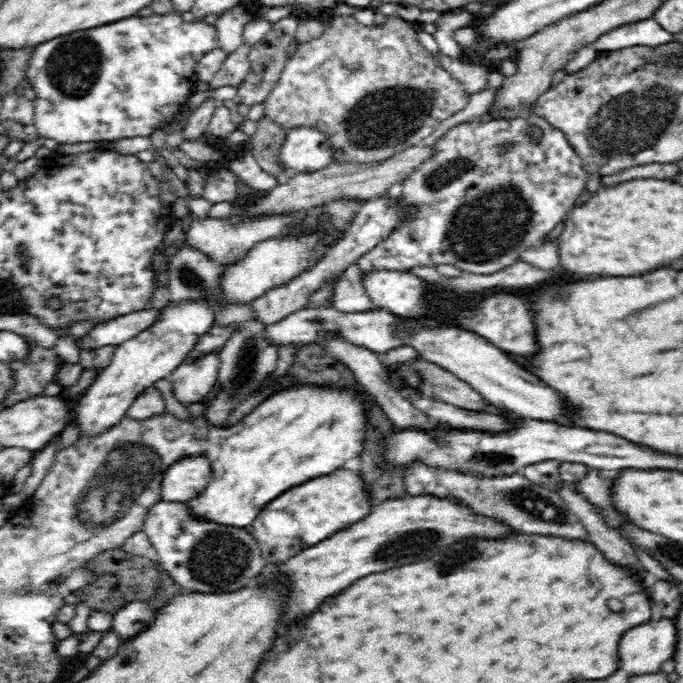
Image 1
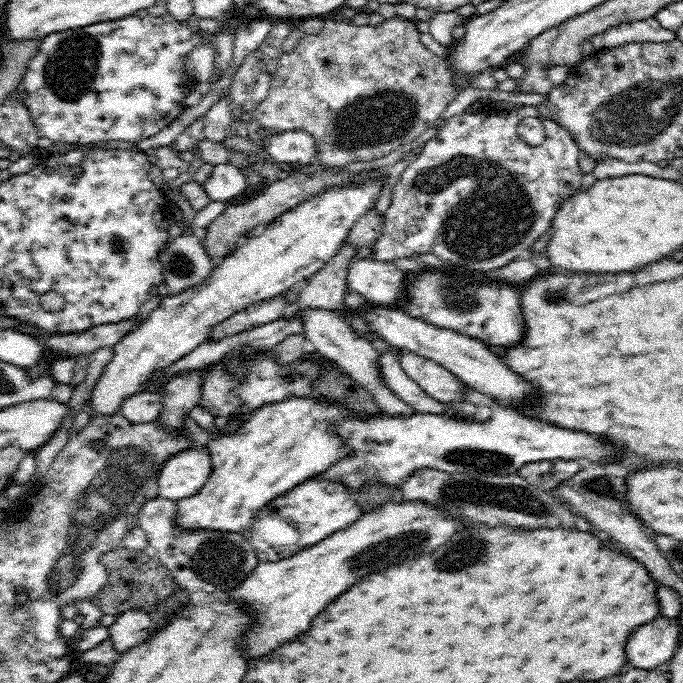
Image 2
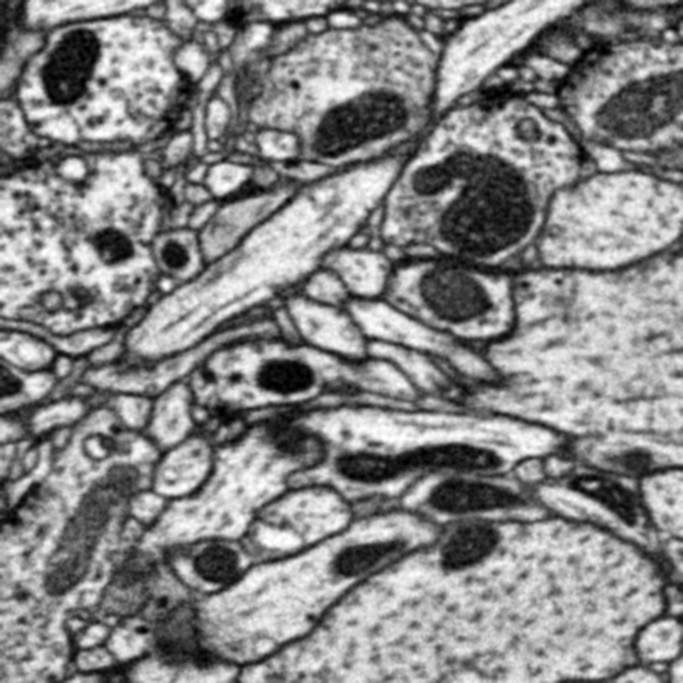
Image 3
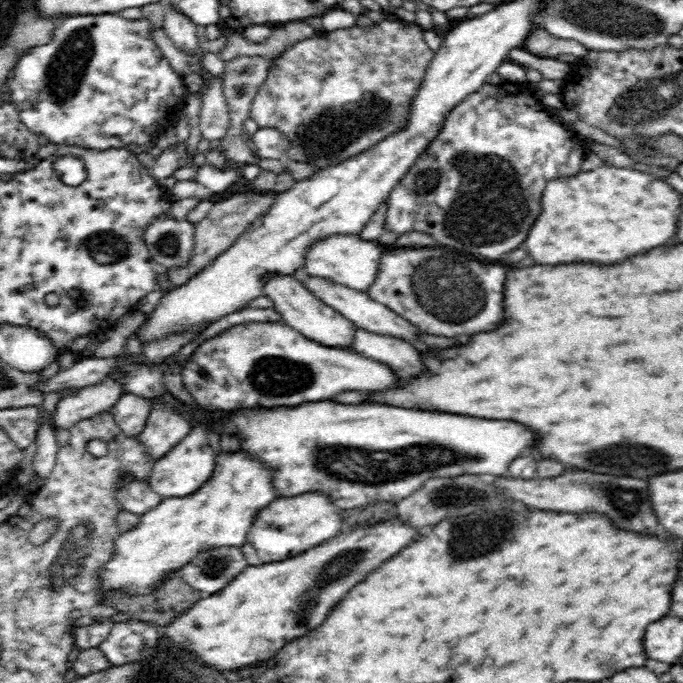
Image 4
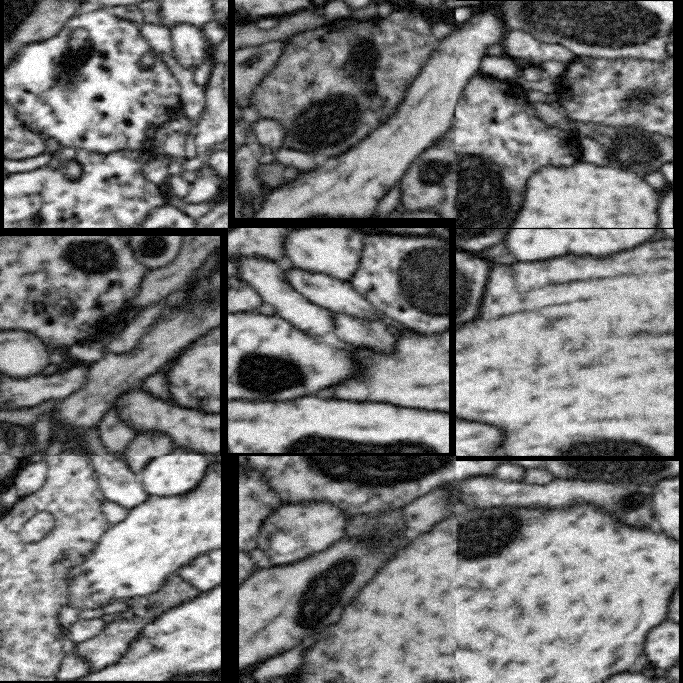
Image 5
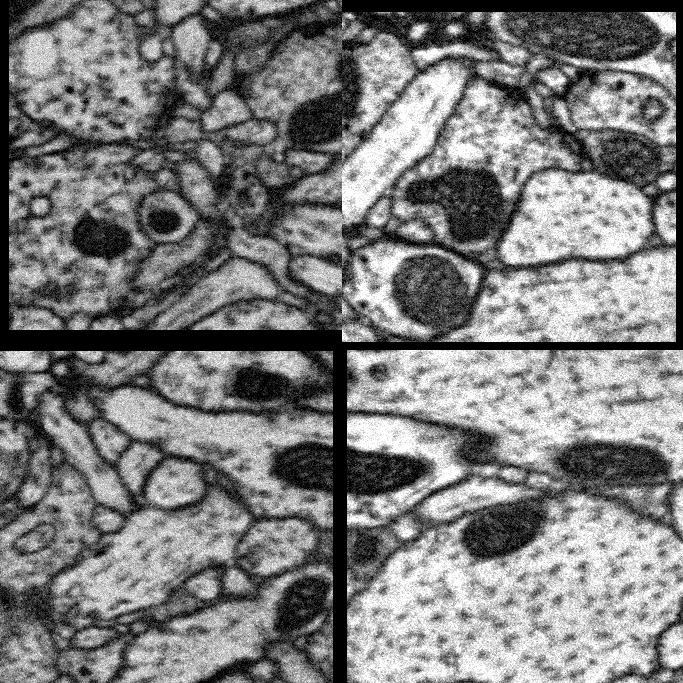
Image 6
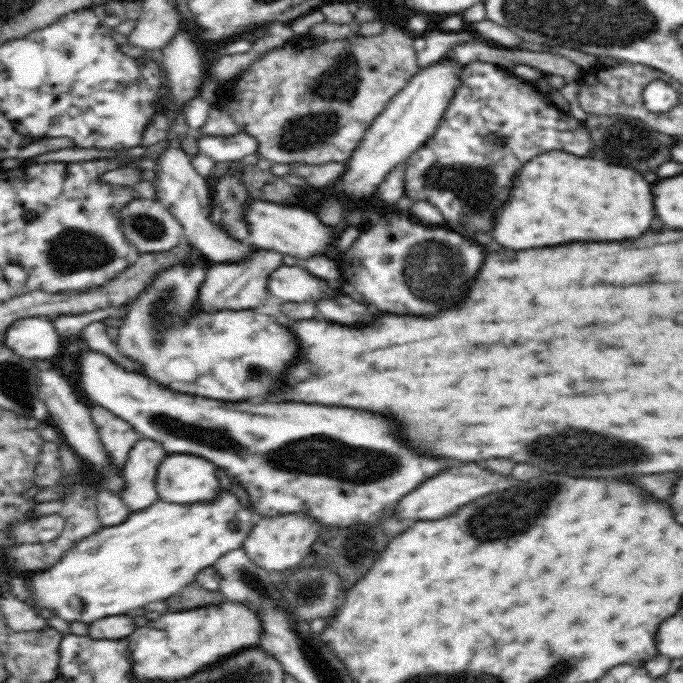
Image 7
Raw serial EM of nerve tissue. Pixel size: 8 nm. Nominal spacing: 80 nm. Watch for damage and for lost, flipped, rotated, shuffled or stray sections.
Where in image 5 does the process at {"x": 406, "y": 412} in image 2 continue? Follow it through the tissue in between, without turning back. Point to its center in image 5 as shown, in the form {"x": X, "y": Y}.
{"x": 267, "y": 277}

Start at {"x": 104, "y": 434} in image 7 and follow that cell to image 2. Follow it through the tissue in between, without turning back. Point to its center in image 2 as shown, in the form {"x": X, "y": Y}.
{"x": 145, "y": 407}

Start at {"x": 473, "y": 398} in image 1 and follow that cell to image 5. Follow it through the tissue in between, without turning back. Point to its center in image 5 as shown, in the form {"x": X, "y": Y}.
{"x": 355, "y": 333}

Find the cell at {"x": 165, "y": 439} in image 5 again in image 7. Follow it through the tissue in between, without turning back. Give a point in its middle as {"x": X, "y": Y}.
{"x": 141, "y": 467}

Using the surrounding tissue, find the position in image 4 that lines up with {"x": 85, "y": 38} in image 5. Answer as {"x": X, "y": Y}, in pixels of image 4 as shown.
{"x": 82, "y": 38}

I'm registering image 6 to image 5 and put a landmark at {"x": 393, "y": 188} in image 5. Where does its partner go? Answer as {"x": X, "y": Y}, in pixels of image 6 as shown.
{"x": 378, "y": 210}

